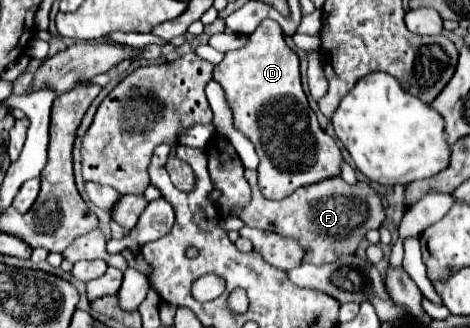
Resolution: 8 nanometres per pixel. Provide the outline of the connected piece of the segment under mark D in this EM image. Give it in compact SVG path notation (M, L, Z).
M265 19L257 31L249 35L249 41L245 47L225 53L225 59L215 67L213 79L223 87L227 103L233 111L233 125L237 131L241 131L245 137L251 139L251 143L257 149L257 155L261 159L257 173L259 173L259 189L267 199L283 199L291 195L295 189L319 183L323 179L339 177L341 175L341 151L333 137L329 137L317 123L315 113L311 111L307 97L301 87L299 79L299 57L287 47L283 31L279 23L273 19Z

